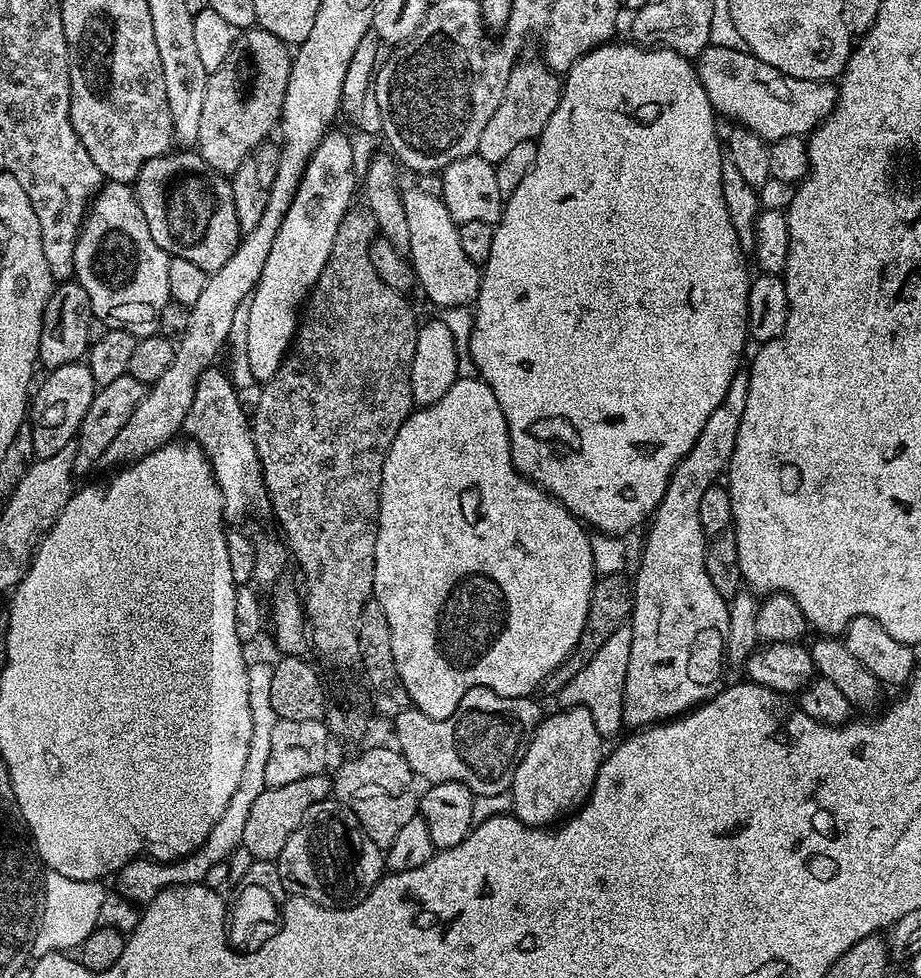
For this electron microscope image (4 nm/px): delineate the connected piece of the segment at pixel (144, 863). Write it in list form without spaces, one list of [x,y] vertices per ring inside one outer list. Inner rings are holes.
[[[252,660],[248,665],[248,685],[250,686],[250,718],[254,722],[254,730],[250,738],[250,754],[246,754],[246,770],[242,770],[242,782],[238,790],[234,790],[234,798],[230,798],[230,806],[222,813],[222,818],[214,822],[214,830],[210,830],[210,838],[202,842],[196,852],[182,860],[165,862],[151,858],[137,858],[126,862],[114,877],[115,891],[136,906],[143,906],[157,896],[163,888],[171,888],[174,884],[199,884],[207,881],[208,875],[216,867],[223,865],[236,848],[241,847],[242,830],[246,830],[246,817],[250,815],[250,806],[254,806],[254,798],[262,794],[266,787],[266,762],[270,759],[270,734],[274,734],[274,726],[278,717],[274,714],[274,705],[270,702],[270,678],[274,678],[274,670],[269,661]]]

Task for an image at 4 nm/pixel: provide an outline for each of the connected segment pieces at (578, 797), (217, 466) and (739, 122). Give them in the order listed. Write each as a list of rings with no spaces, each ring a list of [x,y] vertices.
[[[565,707],[560,711],[564,712],[556,712],[553,716],[545,715],[541,719],[512,779],[510,789],[512,812],[516,819],[529,826],[552,826],[561,818],[575,812],[592,793],[600,764],[606,755],[605,737],[598,734],[598,726],[594,726],[594,718],[590,718],[590,710]]]
[[[220,366],[206,369],[196,382],[194,402],[186,421],[186,432],[207,454],[214,478],[220,483],[224,515],[228,518],[246,515],[252,499],[261,495],[264,486],[260,459],[252,441],[250,416],[247,411],[244,413],[240,396],[236,392],[239,392],[237,385],[232,383],[225,369],[224,372]]]
[[[712,44],[695,61],[696,73],[712,108],[733,125],[748,128],[765,142],[787,136],[807,137],[836,105],[838,88],[826,80],[790,78],[751,52]]]

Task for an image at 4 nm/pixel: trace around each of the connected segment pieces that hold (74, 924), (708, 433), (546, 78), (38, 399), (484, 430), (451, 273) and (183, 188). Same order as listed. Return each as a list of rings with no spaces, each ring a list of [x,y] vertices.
[[[45,871],[42,876],[40,926],[36,929],[31,955],[39,958],[51,952],[68,954],[73,950],[79,949],[80,944],[86,942],[86,938],[90,938],[90,934],[98,926],[98,914],[101,913],[102,902],[106,893],[104,886],[99,880],[75,880],[74,878],[66,878],[66,874]]]
[[[738,374],[730,382],[730,390],[726,390],[726,398],[722,398],[718,410],[714,410],[714,414],[706,418],[706,426],[702,426],[702,434],[698,434],[694,446],[690,446],[682,462],[678,462],[678,466],[672,470],[666,494],[662,494],[662,502],[652,513],[647,525],[648,537],[644,540],[640,569],[634,575],[634,599],[630,617],[630,666],[626,666],[624,687],[624,723],[628,726],[633,724],[633,729],[639,730],[691,712],[696,705],[703,704],[705,700],[716,695],[722,687],[720,675],[726,669],[728,600],[718,594],[718,590],[714,590],[714,582],[710,582],[710,574],[706,574],[706,537],[702,522],[698,522],[698,506],[702,502],[702,494],[706,494],[709,486],[721,479],[734,454],[738,422],[742,422],[747,393],[747,375]]]
[[[543,59],[523,60],[512,65],[502,102],[498,102],[498,110],[494,110],[490,122],[486,122],[486,130],[482,130],[478,137],[475,155],[493,165],[502,162],[507,152],[517,148],[521,142],[539,138],[546,122],[550,122],[550,114],[554,114],[560,101],[561,77],[553,72]]]
[[[84,362],[58,366],[51,369],[47,375],[48,377],[41,382],[40,389],[38,384],[30,400],[32,441],[37,457],[58,454],[62,446],[75,441],[76,432],[86,410],[90,410],[90,402],[96,397],[98,387],[94,382],[94,374],[90,374],[87,363]]]
[[[457,379],[456,384],[450,386],[450,390],[442,394],[442,398],[438,398],[438,402],[409,412],[382,466],[380,525],[376,539],[372,595],[380,603],[382,610],[386,610],[386,622],[390,622],[390,642],[394,645],[394,662],[398,662],[402,686],[406,686],[414,707],[430,718],[441,720],[454,714],[460,699],[471,688],[489,688],[500,696],[531,697],[532,691],[535,688],[537,691],[545,678],[572,653],[572,648],[582,634],[592,586],[598,579],[594,570],[594,554],[590,550],[591,541],[589,529],[577,520],[568,507],[514,466],[508,423],[502,414],[502,406],[498,406],[498,398],[494,398],[494,390],[490,390],[484,380]]]
[[[418,186],[403,193],[404,205],[406,206],[406,222],[410,222],[410,247],[407,248],[407,255],[412,261],[416,271],[416,283],[419,291],[424,291],[424,296],[432,304],[437,304],[440,310],[446,308],[463,308],[471,305],[480,293],[481,269],[462,250],[460,241],[460,229],[450,218],[450,210],[446,210],[444,201],[434,194],[426,194]]]
[[[169,150],[163,156],[150,158],[136,176],[134,191],[142,206],[142,214],[146,214],[146,226],[150,226],[150,235],[169,257],[186,258],[186,262],[194,262],[194,266],[209,274],[226,266],[242,239],[240,224],[234,214],[232,186],[202,159],[199,151]]]

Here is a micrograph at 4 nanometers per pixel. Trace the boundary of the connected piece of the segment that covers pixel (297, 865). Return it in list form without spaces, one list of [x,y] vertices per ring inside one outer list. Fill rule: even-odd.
[[[329,798],[312,805],[304,821],[290,834],[290,842],[282,846],[282,854],[274,861],[282,886],[293,896],[318,902],[327,908],[352,908],[360,904],[374,890],[381,876],[386,872],[385,853],[364,832],[354,813],[335,798]]]

